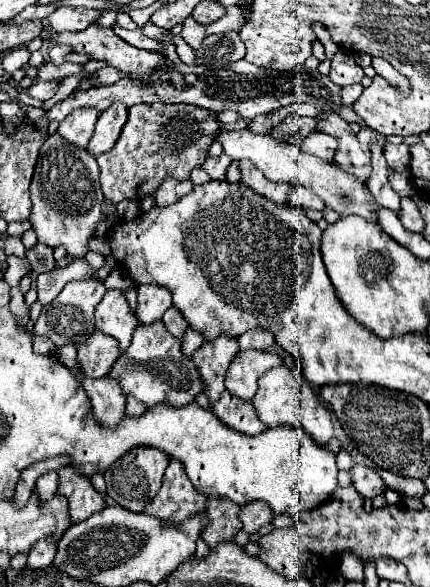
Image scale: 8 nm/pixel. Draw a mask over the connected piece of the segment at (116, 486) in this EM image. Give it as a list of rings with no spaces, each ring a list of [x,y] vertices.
[[[150,447],[132,449],[104,473],[106,495],[110,495],[120,507],[134,513],[142,513],[146,505],[150,505],[150,501],[156,497],[158,489],[162,487],[162,477],[168,467],[168,461],[170,461],[168,455],[158,449],[150,449]]]

